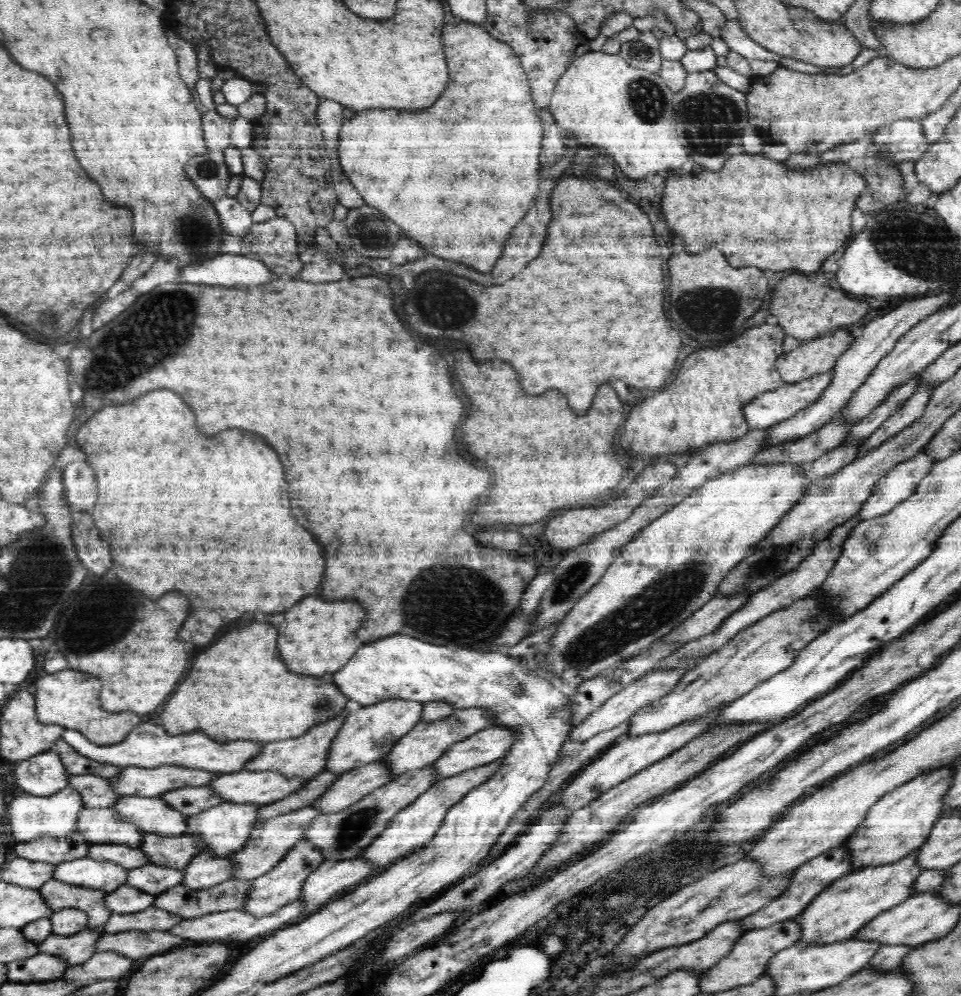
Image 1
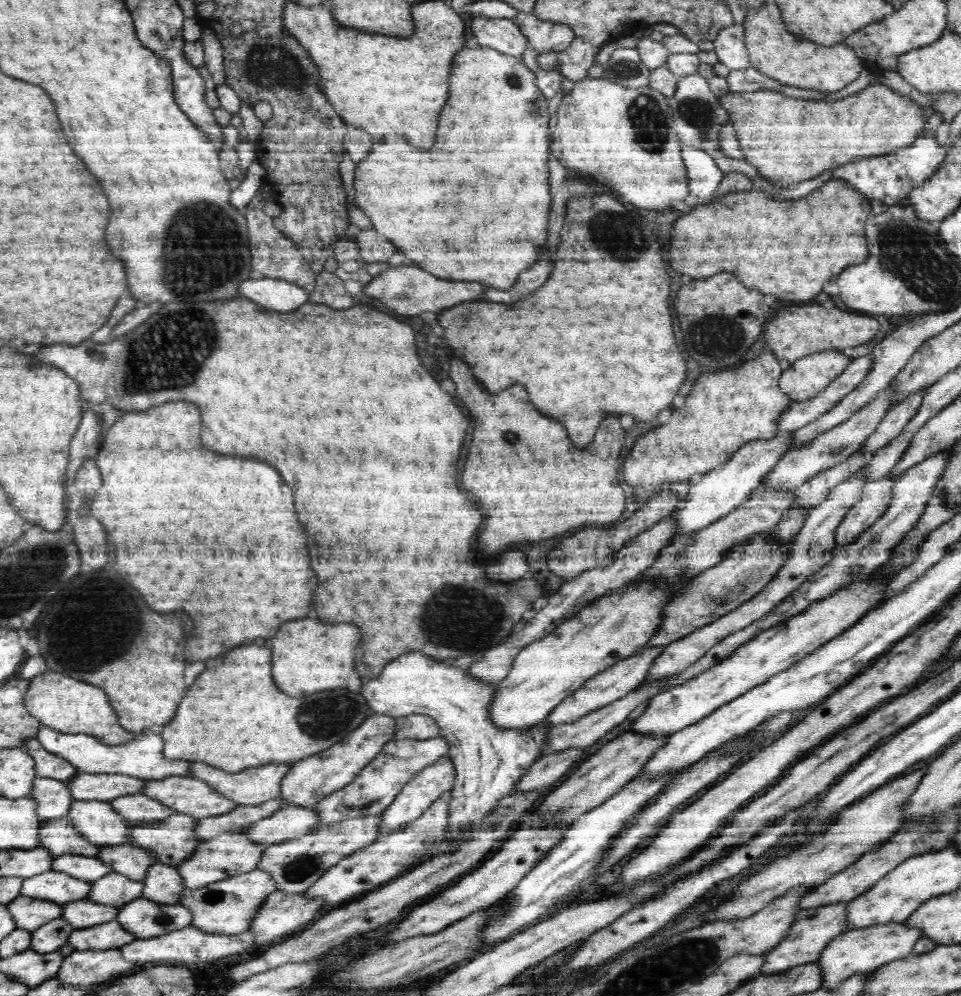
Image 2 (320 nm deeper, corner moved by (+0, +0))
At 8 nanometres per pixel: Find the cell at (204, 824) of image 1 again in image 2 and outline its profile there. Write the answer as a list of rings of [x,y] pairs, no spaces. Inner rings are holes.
[[[176,813],[164,821],[138,824],[132,828],[132,839],[129,840],[129,843],[149,849],[149,852],[153,852],[153,856],[157,856],[158,863],[177,867],[180,863],[184,863],[190,855],[193,855],[202,842],[202,839],[196,835],[198,822],[200,822],[198,818]]]

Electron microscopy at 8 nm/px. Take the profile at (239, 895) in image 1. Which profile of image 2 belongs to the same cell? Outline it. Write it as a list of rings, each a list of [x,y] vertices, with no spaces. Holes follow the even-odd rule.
[[[138,897],[123,904],[116,919],[120,926],[140,939],[164,936],[191,926],[193,915],[184,904],[160,904]]]

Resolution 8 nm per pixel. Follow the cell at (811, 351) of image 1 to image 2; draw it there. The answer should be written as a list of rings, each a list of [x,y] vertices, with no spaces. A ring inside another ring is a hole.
[[[827,349],[810,353],[794,361],[790,368],[782,372],[779,387],[792,402],[810,401],[851,361],[842,351]]]

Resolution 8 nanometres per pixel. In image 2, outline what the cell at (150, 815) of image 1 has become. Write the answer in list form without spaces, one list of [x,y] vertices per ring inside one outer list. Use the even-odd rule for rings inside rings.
[[[74,800],[67,816],[86,840],[100,847],[123,845],[132,839],[134,825],[114,810],[110,801]]]

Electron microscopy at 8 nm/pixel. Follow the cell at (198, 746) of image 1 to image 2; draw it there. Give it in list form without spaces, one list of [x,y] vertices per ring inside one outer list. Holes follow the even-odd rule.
[[[46,725],[39,728],[36,740],[44,746],[46,751],[68,761],[72,766],[78,769],[79,773],[89,774],[122,774],[126,776],[137,777],[146,780],[161,780],[170,776],[184,776],[190,772],[193,762],[188,760],[168,760],[163,748],[162,739],[156,729],[143,730],[125,744],[106,745],[99,742],[94,736],[84,733],[65,733],[54,730]]]

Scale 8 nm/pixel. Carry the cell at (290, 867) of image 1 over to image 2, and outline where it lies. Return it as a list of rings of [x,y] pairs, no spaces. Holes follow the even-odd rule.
[[[254,869],[245,874],[207,885],[203,888],[184,890],[179,904],[184,904],[192,912],[191,926],[202,932],[238,934],[249,930],[254,915],[260,911],[267,896],[276,891],[276,881],[269,872]]]

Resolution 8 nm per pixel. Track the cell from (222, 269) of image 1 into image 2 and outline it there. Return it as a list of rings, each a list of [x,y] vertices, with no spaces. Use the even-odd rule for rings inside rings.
[[[278,278],[244,280],[240,282],[240,292],[276,312],[292,312],[306,304],[309,296],[301,287]]]

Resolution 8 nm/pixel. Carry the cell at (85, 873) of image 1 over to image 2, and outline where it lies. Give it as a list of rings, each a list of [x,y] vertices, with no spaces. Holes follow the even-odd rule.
[[[50,870],[24,879],[20,892],[22,896],[57,901],[58,904],[64,905],[86,898],[93,886],[92,881],[80,880],[65,872]]]

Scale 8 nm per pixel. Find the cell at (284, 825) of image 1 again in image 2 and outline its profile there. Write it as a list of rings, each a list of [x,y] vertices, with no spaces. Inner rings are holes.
[[[245,830],[222,833],[210,840],[202,840],[193,855],[190,855],[184,863],[180,863],[177,869],[182,874],[185,890],[203,888],[256,869],[265,848],[264,844],[250,840],[249,836],[245,835]]]

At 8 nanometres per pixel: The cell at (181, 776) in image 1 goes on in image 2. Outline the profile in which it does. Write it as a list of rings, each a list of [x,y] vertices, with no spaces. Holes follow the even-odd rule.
[[[79,773],[66,784],[73,800],[111,801],[121,796],[142,792],[152,781],[137,777],[107,774]]]

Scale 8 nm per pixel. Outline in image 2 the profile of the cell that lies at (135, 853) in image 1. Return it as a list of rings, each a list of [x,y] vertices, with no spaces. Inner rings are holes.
[[[63,854],[53,860],[51,870],[65,872],[80,880],[96,881],[110,874],[113,870],[109,864],[104,864],[96,857]]]

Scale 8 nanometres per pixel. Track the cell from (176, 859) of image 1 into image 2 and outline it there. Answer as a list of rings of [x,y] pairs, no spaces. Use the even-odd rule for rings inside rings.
[[[129,842],[123,845],[102,845],[95,857],[104,864],[109,864],[114,872],[120,872],[132,881],[144,880],[148,868],[158,863],[157,856],[153,856],[149,849]]]

